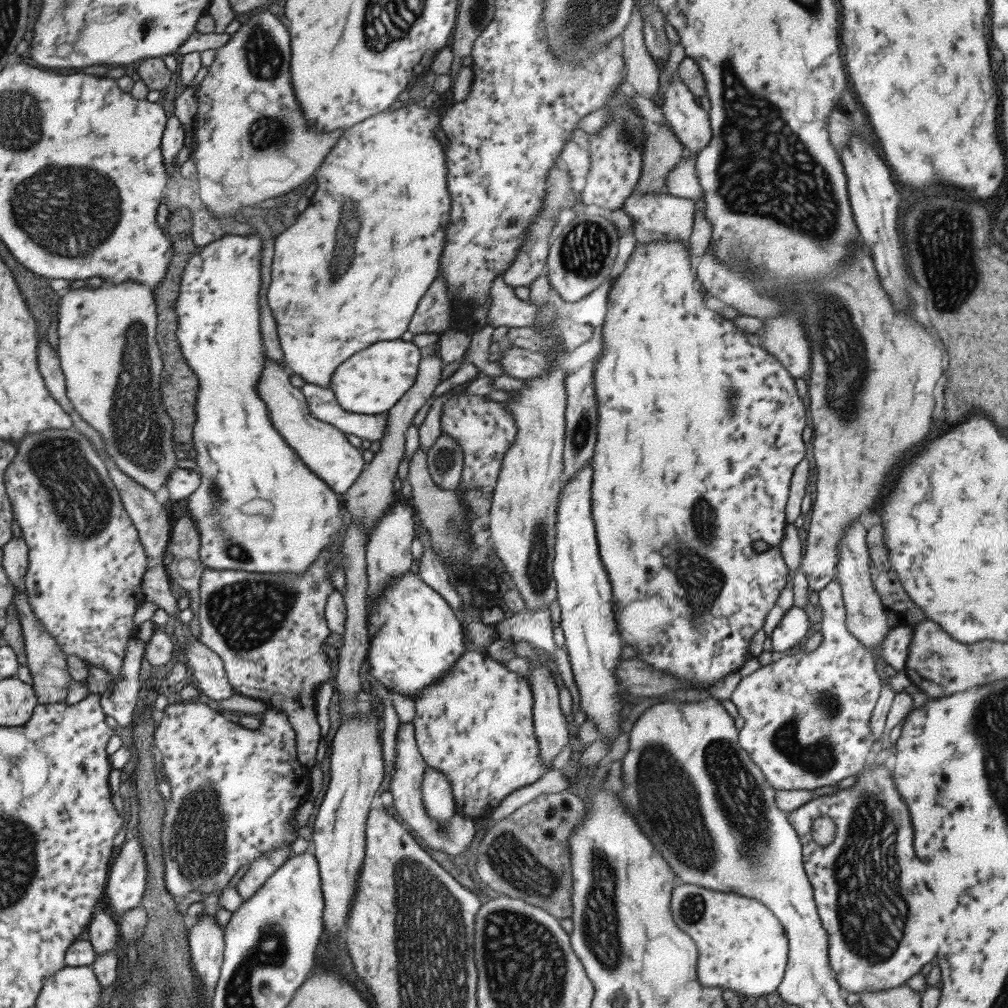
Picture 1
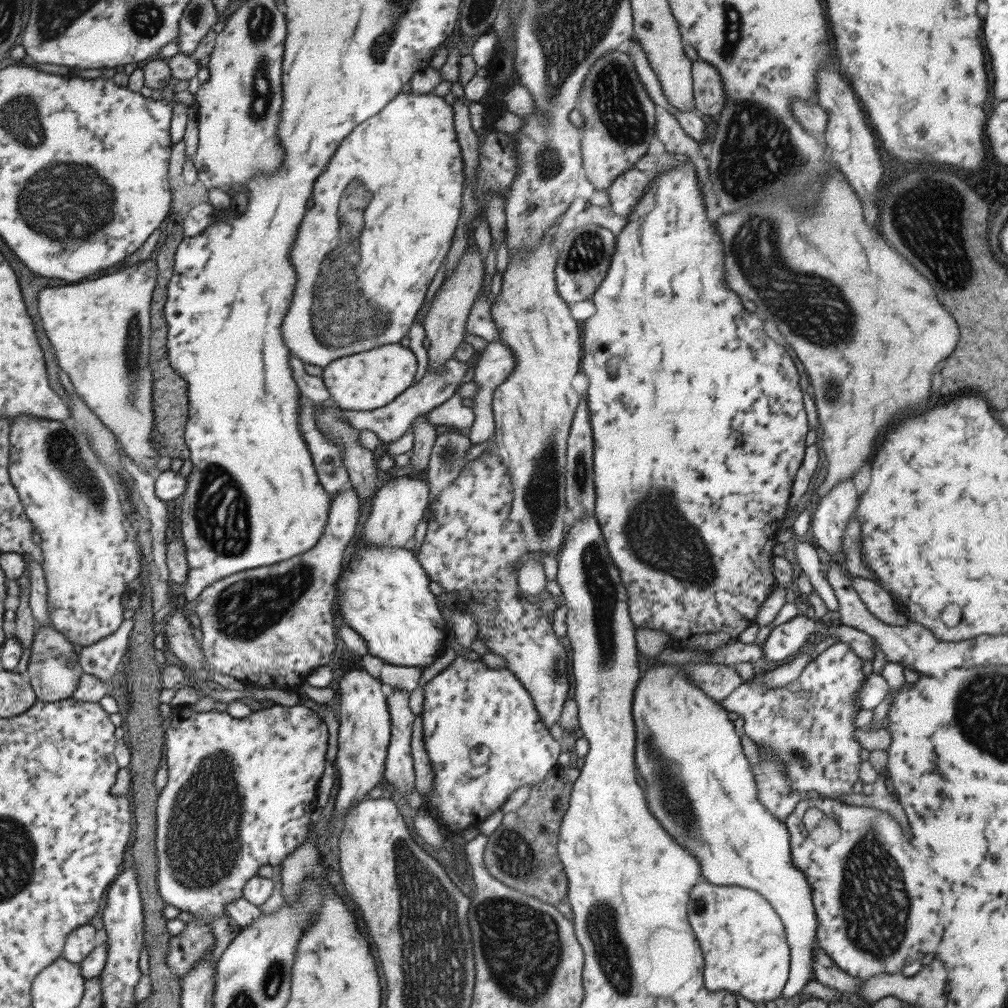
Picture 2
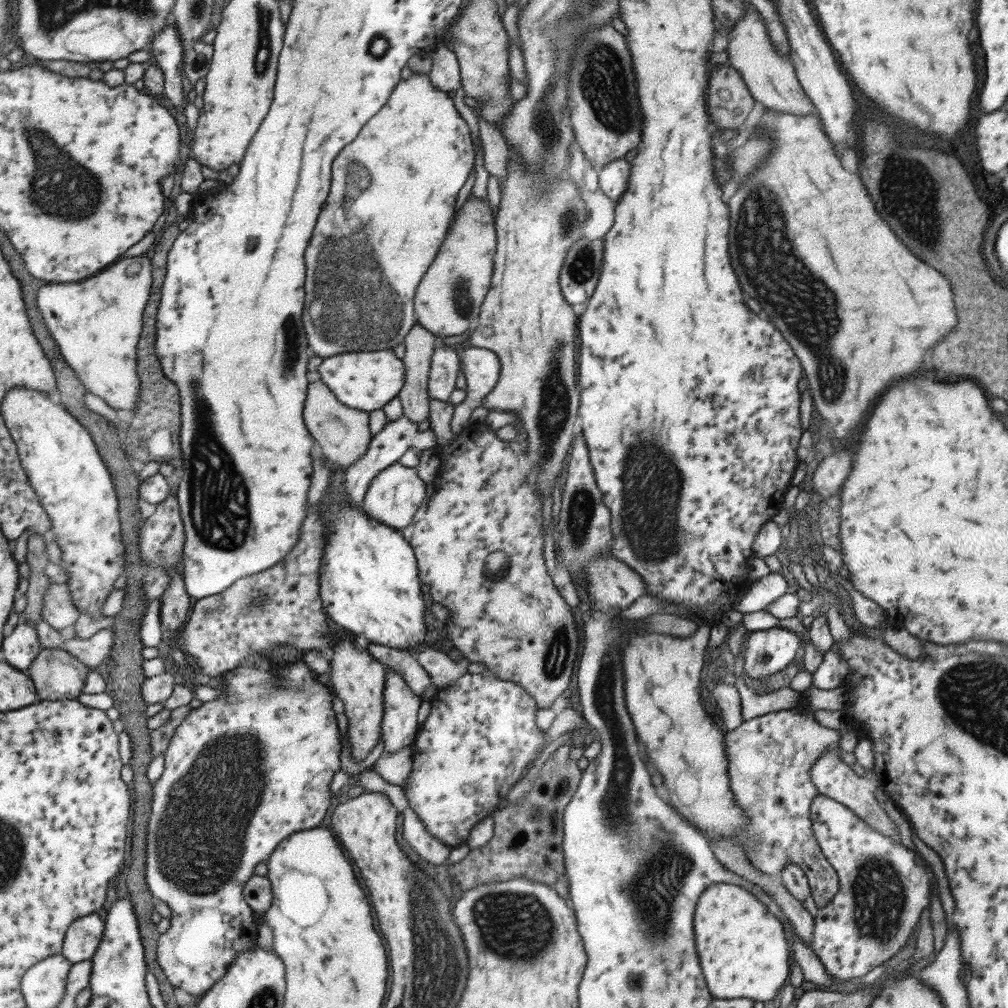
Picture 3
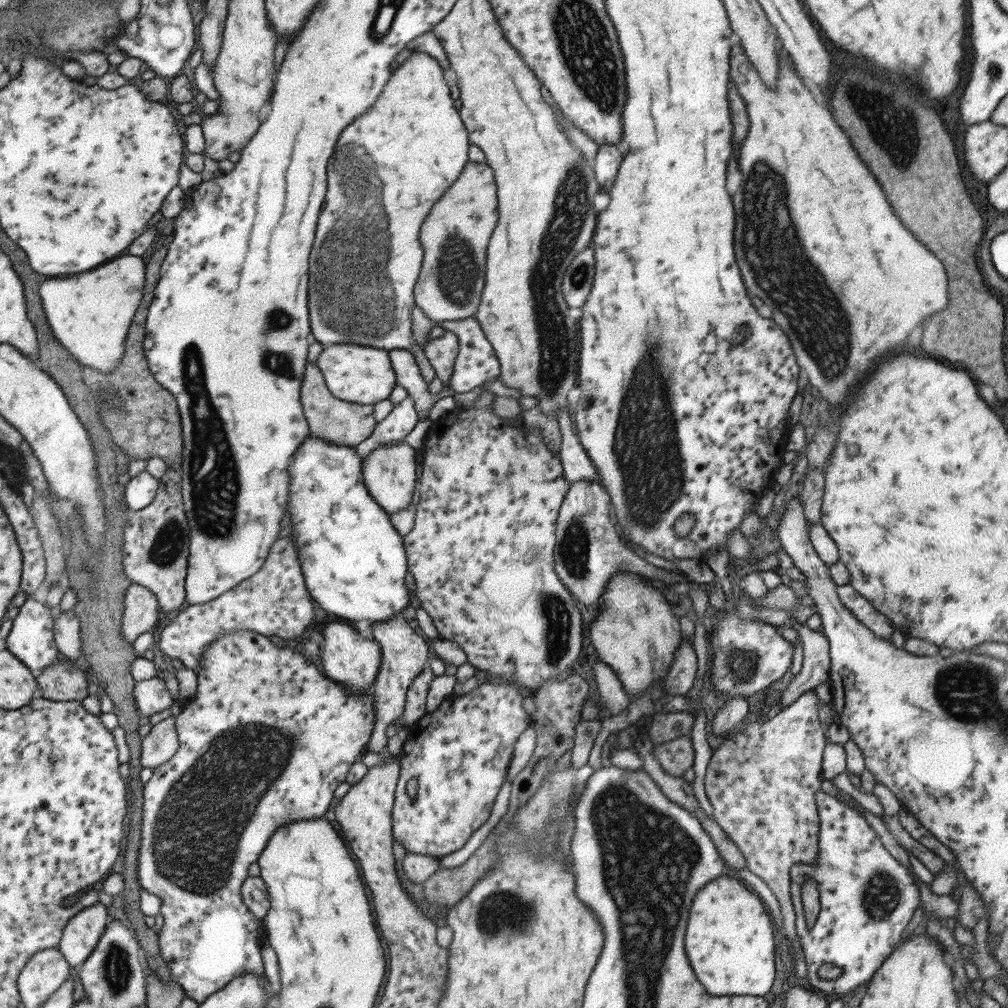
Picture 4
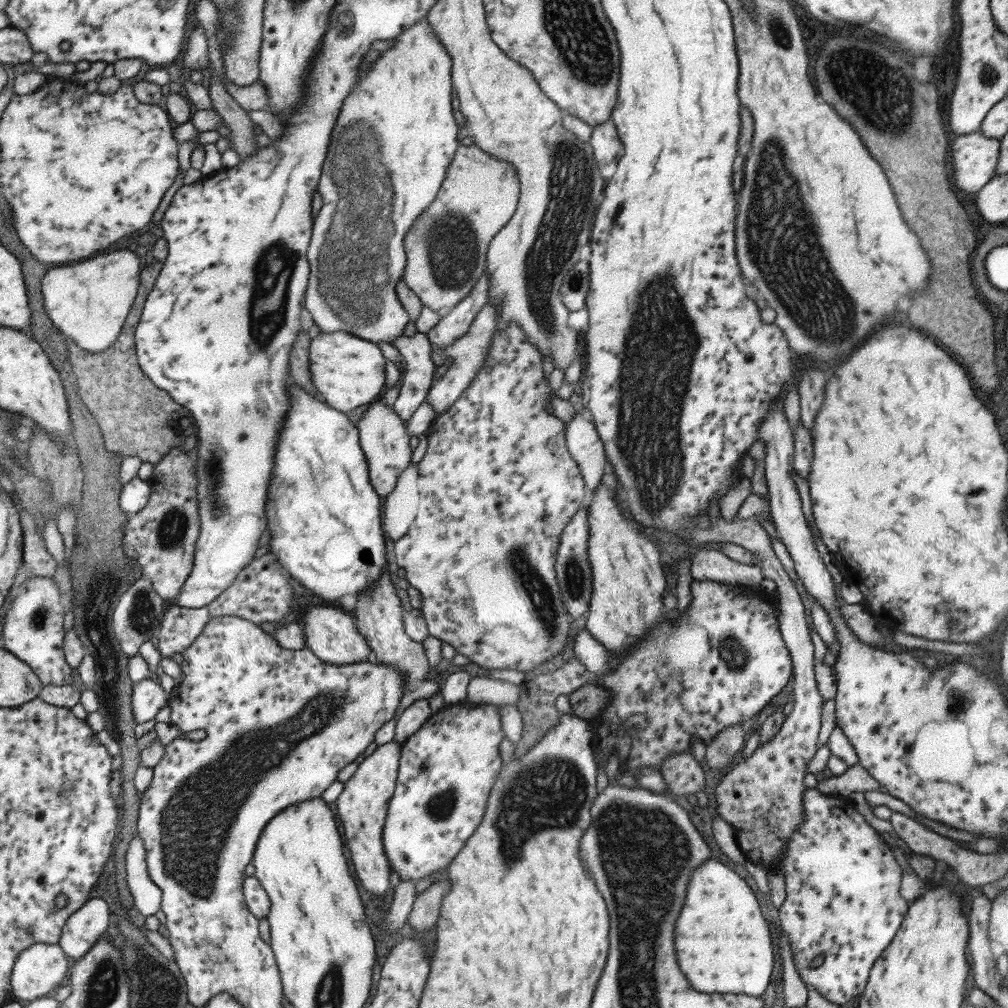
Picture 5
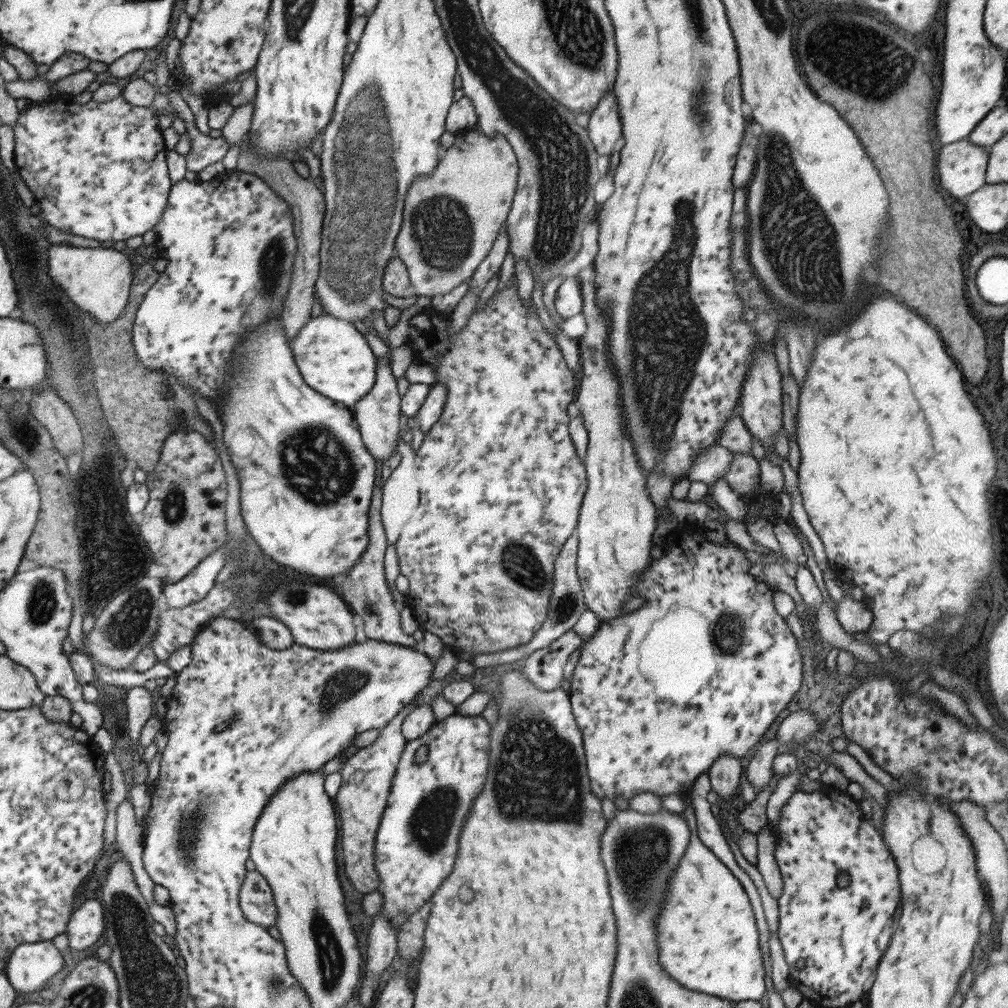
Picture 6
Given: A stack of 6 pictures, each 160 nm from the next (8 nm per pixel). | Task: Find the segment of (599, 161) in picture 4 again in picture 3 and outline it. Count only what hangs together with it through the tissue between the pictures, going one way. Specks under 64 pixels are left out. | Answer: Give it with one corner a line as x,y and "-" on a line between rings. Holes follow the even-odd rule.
627,159
610,160
597,171
598,188
613,201
613,204
617,204
616,200
623,194
630,175

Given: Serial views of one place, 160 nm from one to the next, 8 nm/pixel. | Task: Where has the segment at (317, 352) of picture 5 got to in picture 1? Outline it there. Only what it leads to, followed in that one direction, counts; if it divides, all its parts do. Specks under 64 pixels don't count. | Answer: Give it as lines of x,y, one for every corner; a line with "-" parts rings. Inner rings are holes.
411,341
375,342
340,362
331,373
328,387
333,391
336,403
347,412
379,414
388,411
413,384
421,355
422,351

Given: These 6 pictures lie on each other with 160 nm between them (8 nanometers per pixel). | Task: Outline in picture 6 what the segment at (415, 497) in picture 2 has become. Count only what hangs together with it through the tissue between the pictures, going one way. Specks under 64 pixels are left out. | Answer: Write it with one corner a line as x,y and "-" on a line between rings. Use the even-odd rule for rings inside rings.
375,357
375,378
369,392
362,396
353,406
353,418
358,424
360,439
365,445
367,452
373,458
381,460
388,459
391,453
396,451
400,442
399,430
403,430
403,416
400,412
400,397
397,393
396,378
391,375
390,362
385,357

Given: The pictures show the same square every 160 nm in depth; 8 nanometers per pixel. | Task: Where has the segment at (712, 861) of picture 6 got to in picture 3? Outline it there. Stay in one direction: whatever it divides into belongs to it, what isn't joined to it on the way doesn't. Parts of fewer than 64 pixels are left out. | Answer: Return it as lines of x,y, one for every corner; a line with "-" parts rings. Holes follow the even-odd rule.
713,883
697,900
693,936
699,966
713,998
771,1000
788,979
789,946
778,918
748,890
734,884

